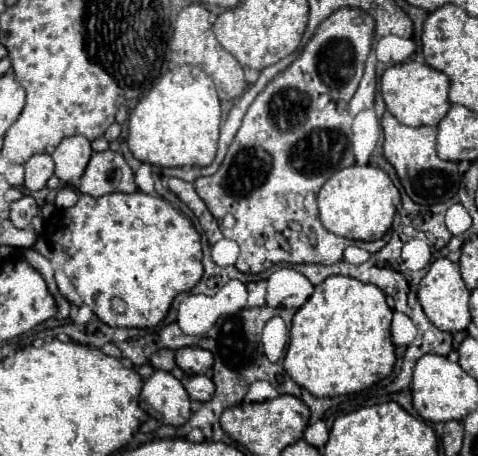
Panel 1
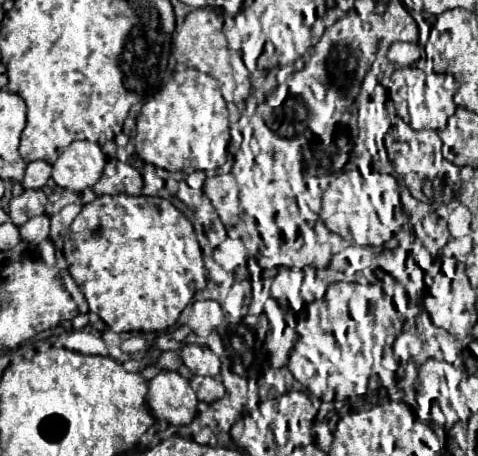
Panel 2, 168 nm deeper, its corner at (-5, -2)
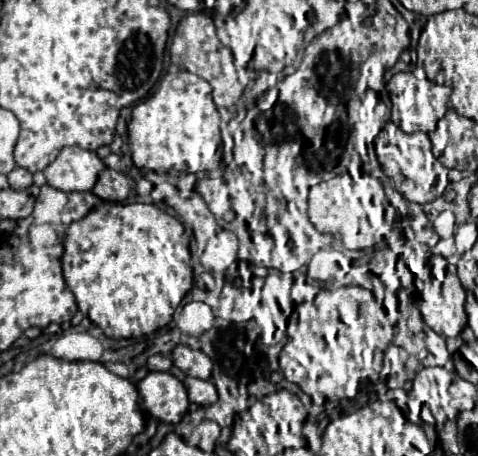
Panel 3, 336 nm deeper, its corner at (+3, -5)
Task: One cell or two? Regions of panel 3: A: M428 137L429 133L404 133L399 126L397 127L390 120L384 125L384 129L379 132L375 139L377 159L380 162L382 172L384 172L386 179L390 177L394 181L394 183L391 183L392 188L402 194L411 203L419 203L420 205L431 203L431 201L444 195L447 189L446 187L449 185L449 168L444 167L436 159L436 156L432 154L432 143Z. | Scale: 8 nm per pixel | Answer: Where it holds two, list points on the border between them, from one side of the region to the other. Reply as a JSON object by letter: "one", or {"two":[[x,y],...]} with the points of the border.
{"A":"one"}

